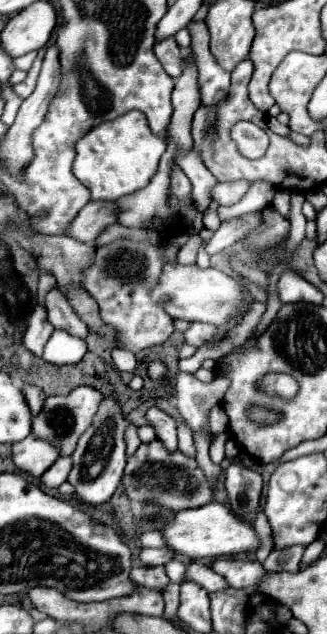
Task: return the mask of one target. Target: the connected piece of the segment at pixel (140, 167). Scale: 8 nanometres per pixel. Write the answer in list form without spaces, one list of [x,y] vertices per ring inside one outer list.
[[[131,110],[89,130],[77,142],[75,150],[77,156],[73,160],[73,174],[85,188],[89,188],[91,200],[115,202],[117,198],[137,192],[149,184],[153,174],[157,174],[157,166],[167,150],[167,144],[161,140],[161,136],[149,130],[145,114]]]

